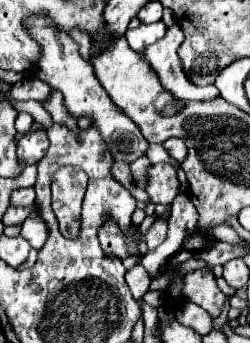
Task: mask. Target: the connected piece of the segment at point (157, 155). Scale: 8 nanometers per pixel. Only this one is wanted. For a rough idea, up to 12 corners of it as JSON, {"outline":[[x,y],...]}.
{"outline":[[149,145],[147,157],[151,163],[179,163],[167,155],[163,145]]}

